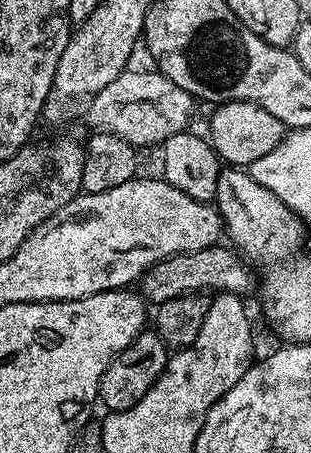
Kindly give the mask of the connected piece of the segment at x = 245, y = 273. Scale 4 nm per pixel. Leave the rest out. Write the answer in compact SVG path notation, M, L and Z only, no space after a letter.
M216 245L184 255L171 255L155 263L141 276L141 294L148 304L158 305L173 301L182 295L196 293L226 293L247 297L251 290L256 290L257 275L250 263L246 262L238 251L227 245Z

